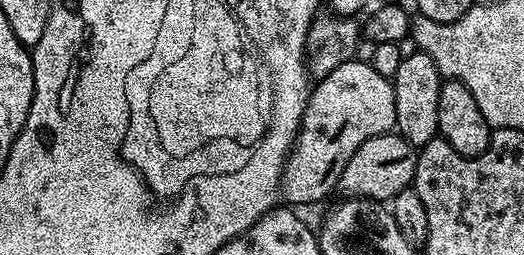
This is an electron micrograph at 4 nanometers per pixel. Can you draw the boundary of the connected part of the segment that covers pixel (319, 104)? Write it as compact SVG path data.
M360 61L338 64L330 76L319 79L311 87L300 131L296 133L296 142L280 177L283 201L293 207L320 202L331 190L335 191L346 164L350 164L350 156L370 136L389 133L395 127L396 105L391 81L374 72L371 61Z

